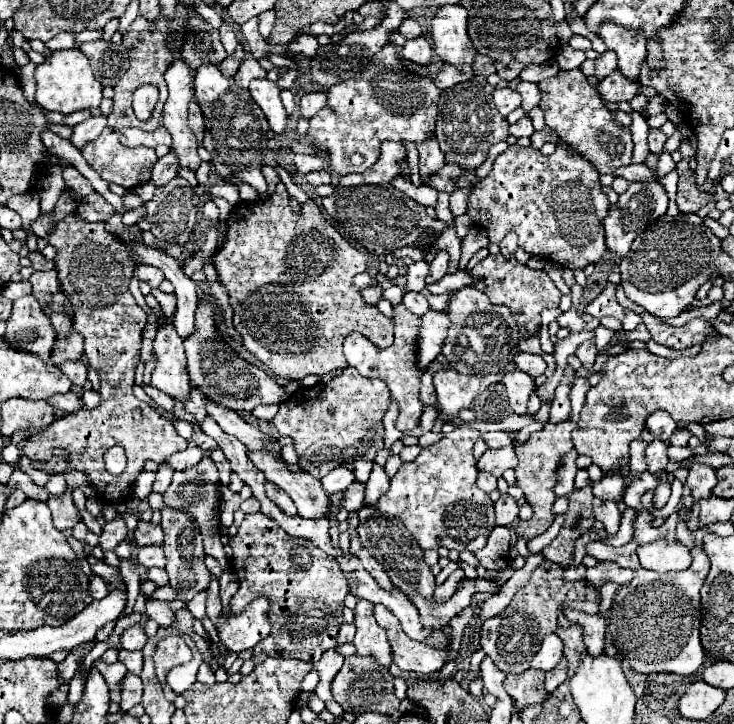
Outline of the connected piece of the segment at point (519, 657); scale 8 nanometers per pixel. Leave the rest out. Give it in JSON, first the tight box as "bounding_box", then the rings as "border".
{"bounding_box":[480,565,600,673],"border":[[[540,565],[532,579],[518,589],[510,605],[484,621],[480,631],[480,645],[486,655],[494,661],[494,665],[504,673],[522,673],[530,667],[532,657],[538,653],[542,639],[556,631],[556,619],[562,611],[562,605],[572,601],[600,601],[600,595],[586,581],[566,581],[564,569],[558,565]]]}

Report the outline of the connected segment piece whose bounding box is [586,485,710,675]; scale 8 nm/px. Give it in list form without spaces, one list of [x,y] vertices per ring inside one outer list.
[[[684,485],[678,509],[664,519],[660,527],[654,527],[654,517],[642,507],[640,515],[634,521],[634,541],[620,549],[614,549],[602,541],[590,541],[586,545],[586,555],[594,559],[610,559],[620,567],[628,567],[634,573],[634,579],[620,587],[614,595],[612,609],[608,613],[608,633],[614,641],[616,651],[630,661],[632,669],[638,673],[678,673],[692,675],[704,663],[704,649],[700,643],[700,589],[708,575],[710,563],[706,559],[703,548],[695,546],[691,549],[692,565],[686,571],[650,571],[644,569],[638,561],[636,549],[638,545],[652,543],[661,535],[667,535],[670,544],[676,542],[679,511],[683,508],[684,499],[690,496],[690,489]]]

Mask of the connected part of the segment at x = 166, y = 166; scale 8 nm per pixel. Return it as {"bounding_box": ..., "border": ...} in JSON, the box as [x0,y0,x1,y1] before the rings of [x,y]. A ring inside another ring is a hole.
{"bounding_box":[152,153,178,187],"border":[[[168,153],[166,157],[158,159],[158,163],[154,165],[152,171],[152,181],[156,183],[156,187],[166,185],[170,179],[174,179],[178,175],[178,159],[174,153]]]}

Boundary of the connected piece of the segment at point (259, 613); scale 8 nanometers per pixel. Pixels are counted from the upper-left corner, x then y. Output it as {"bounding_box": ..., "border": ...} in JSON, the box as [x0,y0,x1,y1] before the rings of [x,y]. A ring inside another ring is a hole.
{"bounding_box":[218,597,270,653],"border":[[[264,597],[254,599],[254,603],[250,603],[250,607],[246,607],[238,615],[234,613],[230,613],[228,617],[222,615],[218,625],[220,641],[234,653],[252,649],[268,633],[270,633],[268,601]]]}

